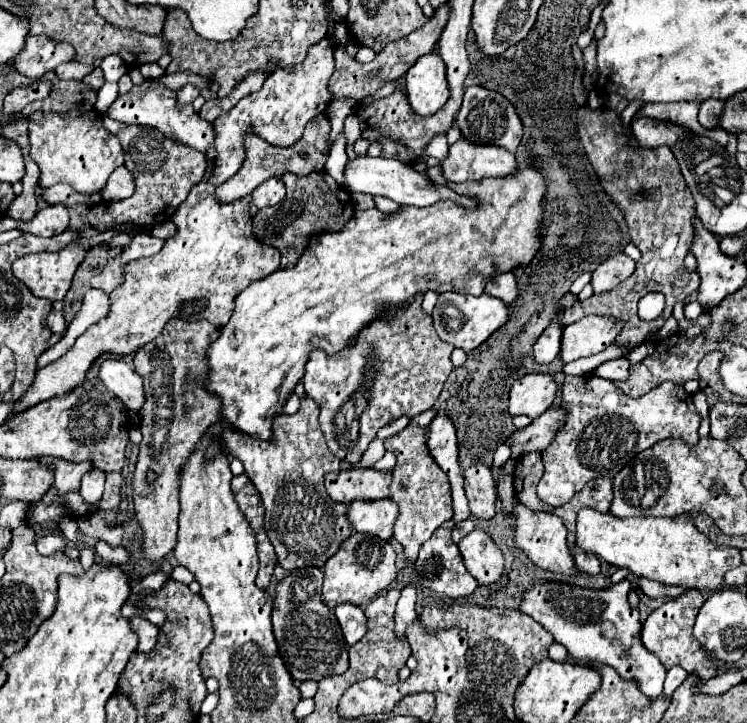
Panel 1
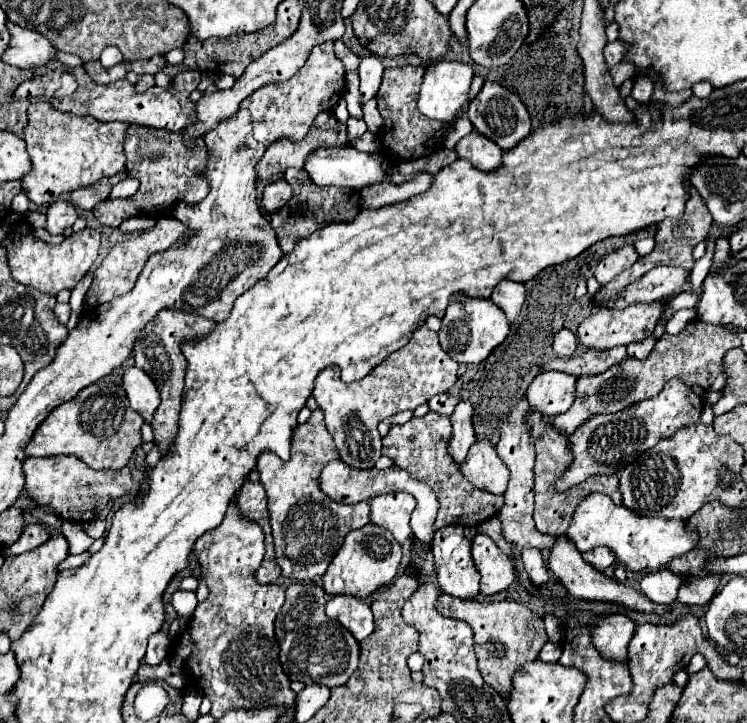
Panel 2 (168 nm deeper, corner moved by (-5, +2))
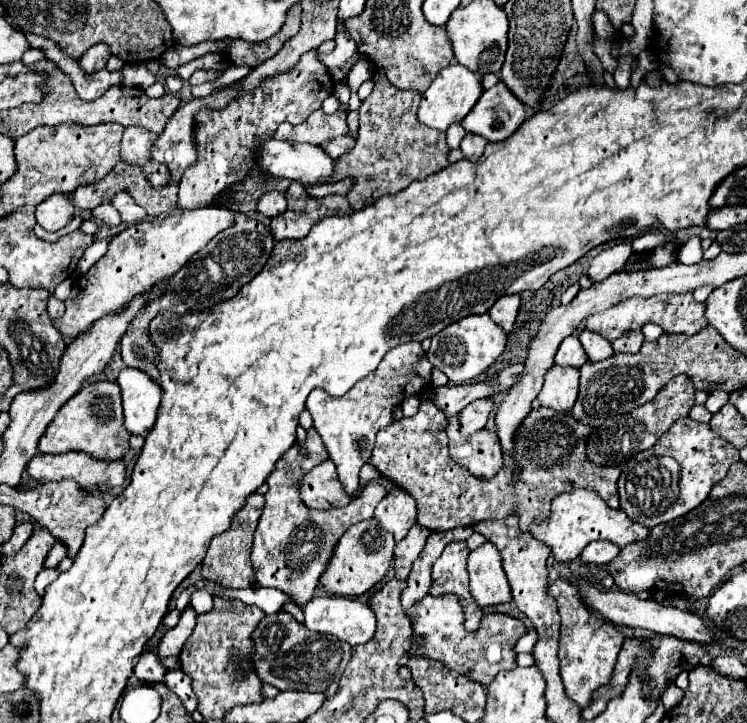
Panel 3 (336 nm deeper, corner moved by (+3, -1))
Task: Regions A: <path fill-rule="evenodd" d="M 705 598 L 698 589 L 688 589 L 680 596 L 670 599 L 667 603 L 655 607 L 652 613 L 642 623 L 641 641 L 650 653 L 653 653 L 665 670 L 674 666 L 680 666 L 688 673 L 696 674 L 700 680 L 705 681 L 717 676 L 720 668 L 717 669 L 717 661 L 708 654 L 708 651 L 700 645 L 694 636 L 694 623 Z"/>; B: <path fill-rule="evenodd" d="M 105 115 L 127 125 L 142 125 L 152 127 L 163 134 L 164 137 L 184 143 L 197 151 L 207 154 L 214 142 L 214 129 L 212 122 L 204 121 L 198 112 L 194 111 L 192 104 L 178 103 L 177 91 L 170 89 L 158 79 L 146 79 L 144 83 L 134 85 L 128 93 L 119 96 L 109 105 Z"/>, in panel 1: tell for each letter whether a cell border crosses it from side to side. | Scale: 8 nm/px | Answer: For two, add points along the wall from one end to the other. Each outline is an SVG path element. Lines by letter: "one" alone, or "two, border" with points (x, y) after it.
A: one
B: one

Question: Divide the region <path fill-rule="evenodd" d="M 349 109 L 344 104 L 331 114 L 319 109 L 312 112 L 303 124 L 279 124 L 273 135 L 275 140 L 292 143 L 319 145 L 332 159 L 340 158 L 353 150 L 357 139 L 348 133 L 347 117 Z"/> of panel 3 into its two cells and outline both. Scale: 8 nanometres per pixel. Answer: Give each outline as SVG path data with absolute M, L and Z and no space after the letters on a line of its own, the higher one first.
M344 104L331 114L325 114L319 109L312 112L303 124L293 125L287 121L279 124L273 138L285 142L319 145L348 133L348 113L349 109Z
M347 133L343 136L334 137L333 140L322 142L322 144L319 144L319 147L321 147L322 151L326 152L326 155L330 156L330 158L337 159L351 152L356 142L357 139L351 138L349 133Z

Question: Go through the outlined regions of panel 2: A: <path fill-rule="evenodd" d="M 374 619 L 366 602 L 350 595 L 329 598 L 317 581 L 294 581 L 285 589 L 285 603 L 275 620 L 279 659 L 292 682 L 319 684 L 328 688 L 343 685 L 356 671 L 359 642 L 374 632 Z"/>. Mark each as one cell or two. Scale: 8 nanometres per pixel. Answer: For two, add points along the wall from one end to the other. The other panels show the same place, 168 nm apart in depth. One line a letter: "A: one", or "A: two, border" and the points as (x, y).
A: two, border (328, 597), (324, 611), (336, 619), (358, 642)

